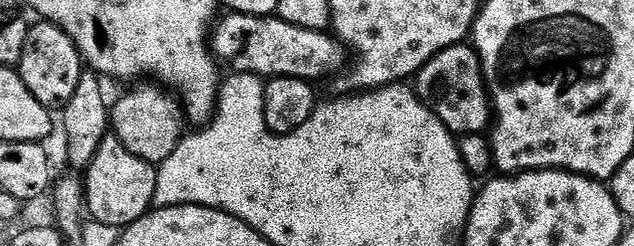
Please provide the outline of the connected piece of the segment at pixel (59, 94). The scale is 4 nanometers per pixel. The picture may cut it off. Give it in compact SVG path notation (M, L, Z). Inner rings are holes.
M41 20L36 24L29 28L26 35L24 50L18 62L18 72L22 83L26 83L30 95L34 95L38 103L42 103L49 111L60 111L78 87L78 79L82 72L80 49L66 31L51 21Z

